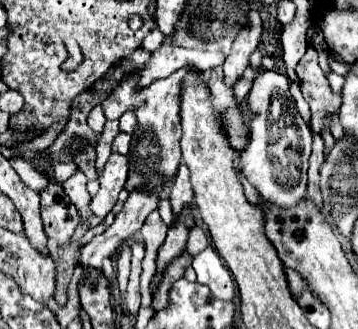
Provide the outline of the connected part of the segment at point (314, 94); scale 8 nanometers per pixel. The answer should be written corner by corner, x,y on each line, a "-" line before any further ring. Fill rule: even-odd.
307,49
307,53
297,63
295,73
301,81
303,99
311,107
313,131
321,133
321,127
325,123
329,123
331,113
341,107
341,95
331,93
327,77
323,75
323,71
317,63
317,51
315,49

